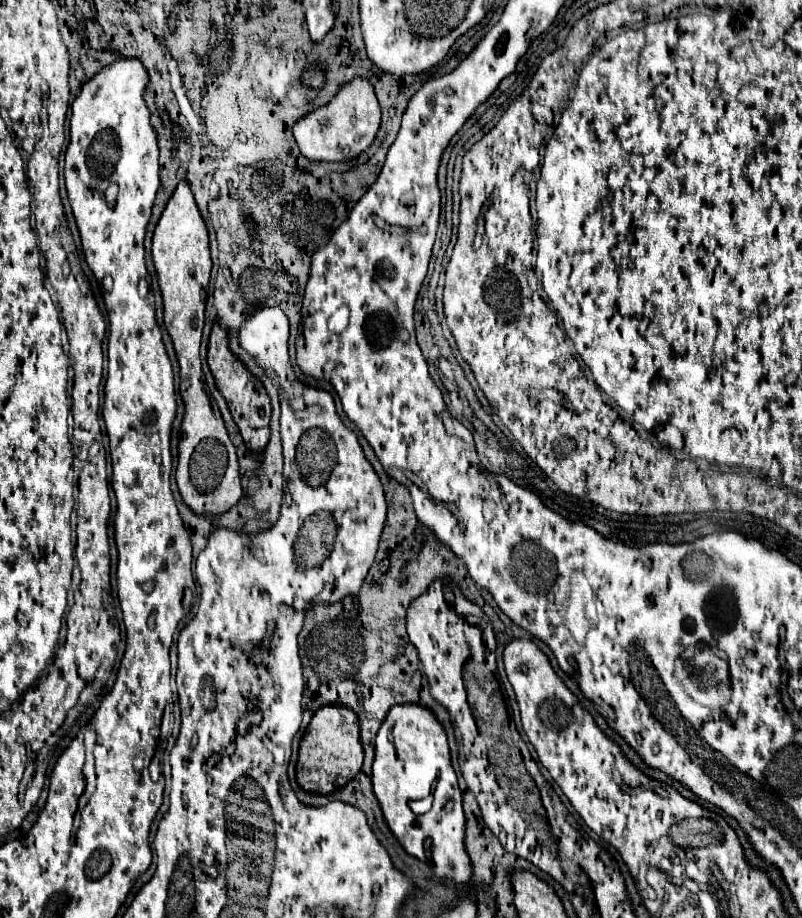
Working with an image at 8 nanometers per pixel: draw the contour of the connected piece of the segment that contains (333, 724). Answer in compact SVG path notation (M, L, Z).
M329 704L315 712L299 746L297 782L303 790L331 794L357 776L363 764L363 746L359 730L359 716L343 704Z

